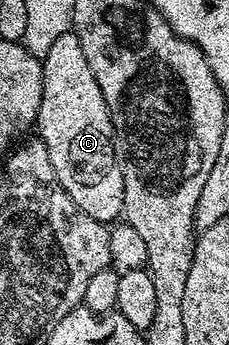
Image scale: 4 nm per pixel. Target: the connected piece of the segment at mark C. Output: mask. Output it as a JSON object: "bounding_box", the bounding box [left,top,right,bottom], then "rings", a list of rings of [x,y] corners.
{"bounding_box":[35,29,123,225],"rings":[[[70,29],[57,38],[47,49],[45,58],[41,60],[43,69],[43,97],[39,105],[39,113],[35,124],[36,134],[47,145],[47,153],[51,153],[51,165],[55,165],[55,177],[59,177],[59,185],[87,213],[87,217],[95,217],[95,221],[106,225],[122,218],[123,205],[123,169],[117,159],[117,150],[113,148],[113,126],[111,113],[107,109],[107,101],[103,97],[103,89],[99,89],[99,81],[95,81],[95,73],[91,73],[91,65],[87,65],[87,57],[83,53],[83,44]]]}

